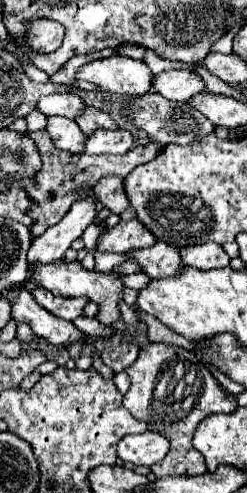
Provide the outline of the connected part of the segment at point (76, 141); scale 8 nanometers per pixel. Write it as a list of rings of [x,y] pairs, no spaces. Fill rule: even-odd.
[[[49,117],[47,133],[51,135],[53,143],[69,153],[83,153],[83,145],[87,141],[87,135],[79,129],[79,125],[73,119],[65,117]]]

